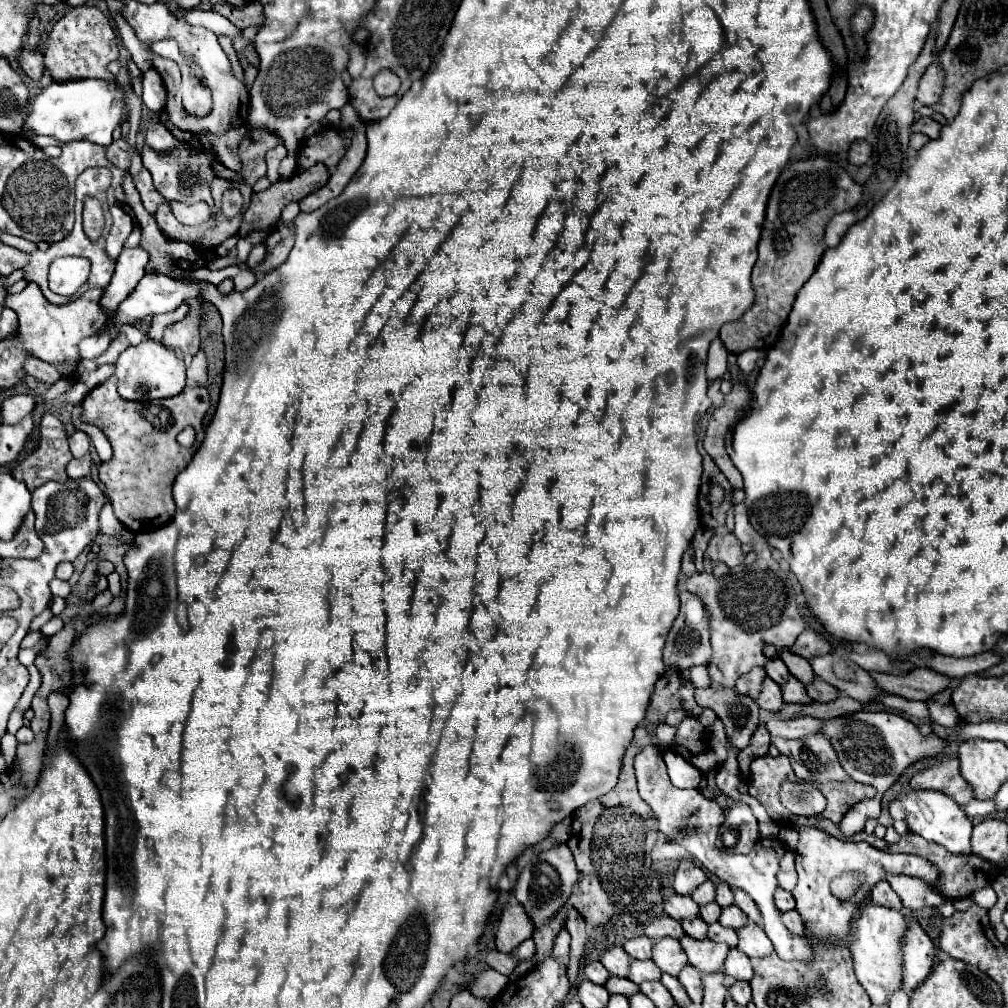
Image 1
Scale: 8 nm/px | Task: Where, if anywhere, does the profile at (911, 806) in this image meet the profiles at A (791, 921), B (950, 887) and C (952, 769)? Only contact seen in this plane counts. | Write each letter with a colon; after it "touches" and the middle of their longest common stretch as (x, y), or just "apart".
A: apart
B: touches (939, 844)
C: touches (938, 791)

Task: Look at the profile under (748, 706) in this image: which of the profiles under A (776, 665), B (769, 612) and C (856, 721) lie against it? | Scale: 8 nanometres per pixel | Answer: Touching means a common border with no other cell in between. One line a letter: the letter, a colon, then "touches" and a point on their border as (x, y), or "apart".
A: apart
B: touches (724, 686)
C: apart

